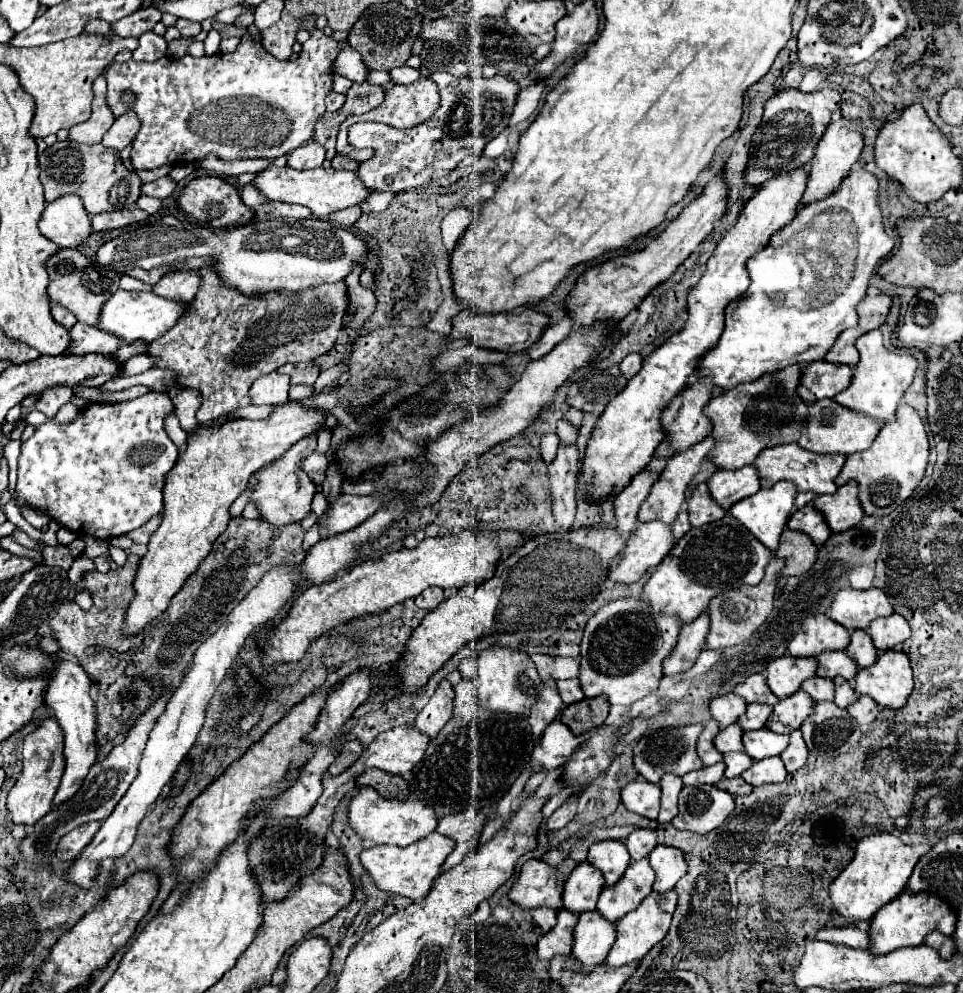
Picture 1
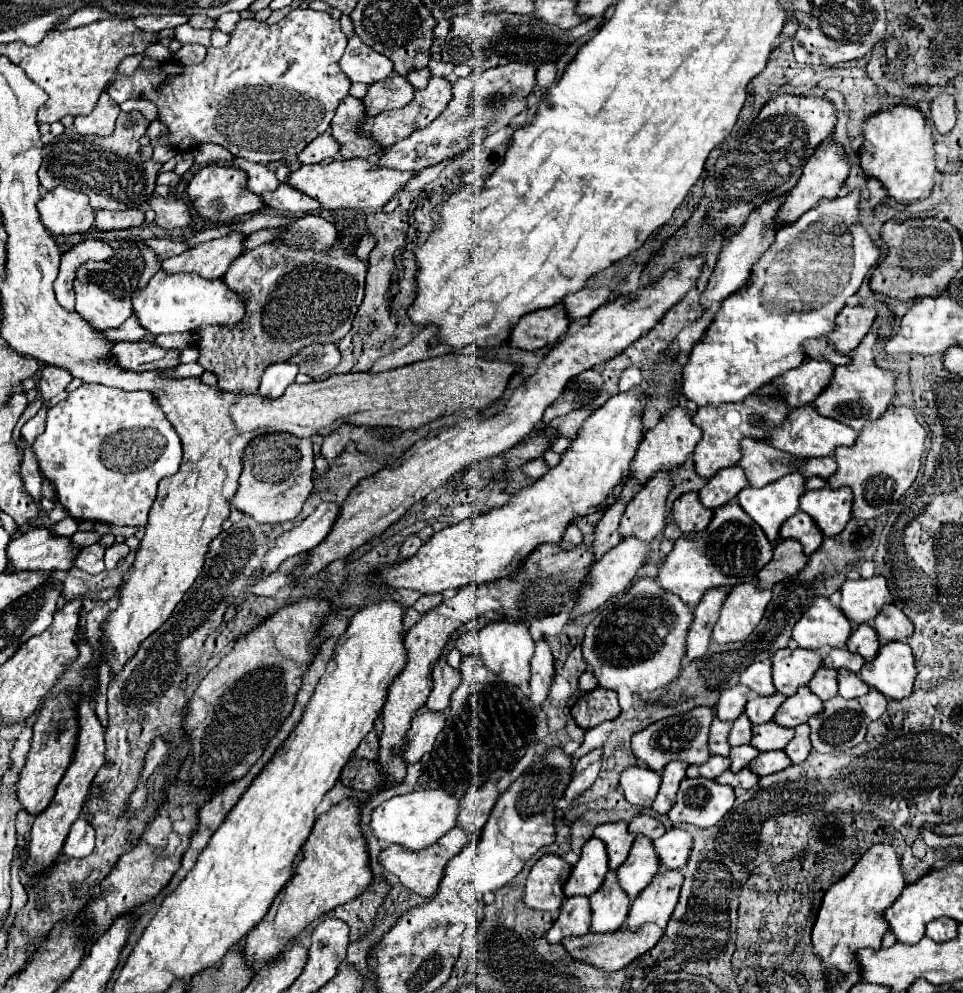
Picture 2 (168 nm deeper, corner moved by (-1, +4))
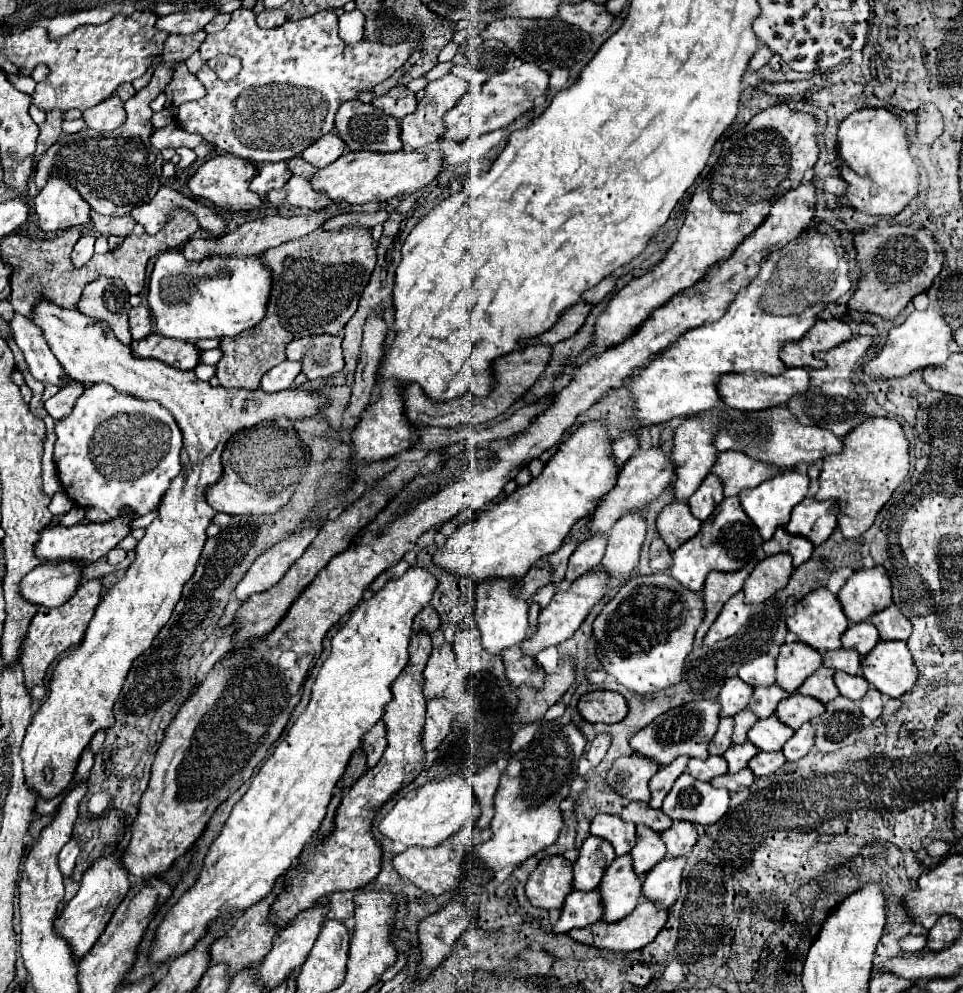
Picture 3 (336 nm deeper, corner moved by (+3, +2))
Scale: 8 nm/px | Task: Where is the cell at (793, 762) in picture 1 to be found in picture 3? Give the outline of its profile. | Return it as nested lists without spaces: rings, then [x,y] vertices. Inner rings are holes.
[[[803,724],[799,730],[795,730],[793,738],[783,746],[785,758],[789,762],[803,758],[813,748],[813,738],[815,738],[815,730],[811,728],[811,724]]]

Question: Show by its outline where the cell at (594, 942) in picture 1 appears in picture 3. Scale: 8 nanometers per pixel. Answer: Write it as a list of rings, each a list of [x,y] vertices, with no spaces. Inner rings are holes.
[[[629,854],[611,862],[597,890],[601,894],[603,906],[601,922],[611,924],[633,912],[641,896],[641,878],[633,872],[633,860]]]

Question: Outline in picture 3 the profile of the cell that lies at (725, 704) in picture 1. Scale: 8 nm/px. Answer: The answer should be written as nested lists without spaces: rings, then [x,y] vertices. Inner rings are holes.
[[[737,676],[727,680],[719,692],[719,704],[721,704],[719,714],[721,714],[721,718],[725,718],[725,716],[729,718],[729,716],[735,716],[737,712],[745,710],[751,694],[753,694],[753,686],[741,682]]]

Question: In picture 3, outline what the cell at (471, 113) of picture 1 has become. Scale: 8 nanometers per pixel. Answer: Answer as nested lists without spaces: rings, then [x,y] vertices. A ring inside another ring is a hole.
[[[523,64],[519,68],[511,68],[491,76],[483,86],[469,88],[467,94],[451,110],[447,110],[443,118],[445,134],[441,136],[441,140],[463,142],[467,138],[477,138],[487,132],[509,126],[517,116],[533,108],[535,98],[547,92],[547,84],[549,84],[549,74],[535,64]]]

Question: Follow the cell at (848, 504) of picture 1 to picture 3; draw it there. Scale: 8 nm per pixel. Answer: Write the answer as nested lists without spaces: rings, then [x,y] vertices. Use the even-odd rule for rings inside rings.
[[[805,498],[793,508],[791,520],[789,524],[785,524],[785,530],[791,534],[805,536],[813,542],[813,546],[817,546],[825,542],[825,538],[829,538],[829,534],[837,528],[837,516],[837,500],[819,502],[815,498]]]

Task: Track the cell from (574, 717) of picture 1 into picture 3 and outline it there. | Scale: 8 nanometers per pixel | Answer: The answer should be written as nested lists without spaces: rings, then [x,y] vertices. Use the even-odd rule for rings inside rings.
[[[597,690],[581,696],[577,710],[591,724],[617,724],[627,716],[625,698],[609,690]]]

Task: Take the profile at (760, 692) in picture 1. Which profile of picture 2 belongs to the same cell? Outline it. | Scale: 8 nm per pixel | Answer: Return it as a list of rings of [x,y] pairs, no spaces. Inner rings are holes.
[[[757,662],[751,664],[743,674],[741,674],[741,684],[749,686],[753,692],[761,696],[771,696],[775,692],[773,680],[771,680],[771,662]]]

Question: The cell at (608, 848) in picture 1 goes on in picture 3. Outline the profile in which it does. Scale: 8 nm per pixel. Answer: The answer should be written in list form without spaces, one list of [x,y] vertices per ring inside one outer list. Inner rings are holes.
[[[597,814],[591,822],[591,834],[611,842],[617,856],[629,854],[635,846],[635,824],[623,822],[619,816]]]

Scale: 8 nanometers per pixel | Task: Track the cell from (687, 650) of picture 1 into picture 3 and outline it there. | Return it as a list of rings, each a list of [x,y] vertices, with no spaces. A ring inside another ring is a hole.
[[[755,560],[741,568],[741,572],[731,572],[731,574],[725,574],[725,572],[711,572],[705,586],[703,586],[703,602],[705,602],[705,618],[695,634],[695,642],[699,644],[703,640],[703,636],[707,634],[707,630],[711,628],[711,624],[715,622],[715,618],[719,616],[723,604],[729,600],[729,596],[737,594],[741,588],[743,588],[743,582],[745,578],[751,574],[753,570],[753,564]]]

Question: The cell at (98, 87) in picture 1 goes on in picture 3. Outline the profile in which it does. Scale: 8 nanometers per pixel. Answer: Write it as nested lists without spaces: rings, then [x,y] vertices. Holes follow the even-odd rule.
[[[111,96],[101,104],[93,106],[91,110],[85,110],[83,120],[85,120],[85,128],[97,130],[97,132],[111,132],[125,122],[123,100],[119,96]]]

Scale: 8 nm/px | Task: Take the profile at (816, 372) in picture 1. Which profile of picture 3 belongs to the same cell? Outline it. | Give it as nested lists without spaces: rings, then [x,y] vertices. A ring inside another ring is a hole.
[[[787,368],[783,374],[769,376],[761,372],[725,374],[719,380],[719,394],[727,408],[735,410],[765,410],[773,406],[785,406],[793,396],[809,390],[809,368]]]

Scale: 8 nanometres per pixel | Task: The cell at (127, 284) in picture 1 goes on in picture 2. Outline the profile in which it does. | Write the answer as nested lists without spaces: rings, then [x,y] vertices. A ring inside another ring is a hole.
[[[151,240],[149,246],[151,248],[161,248],[159,258],[163,258],[163,260],[169,258],[169,256],[173,256],[173,254],[179,254],[179,252],[187,250],[185,242],[171,242],[171,240]]]

